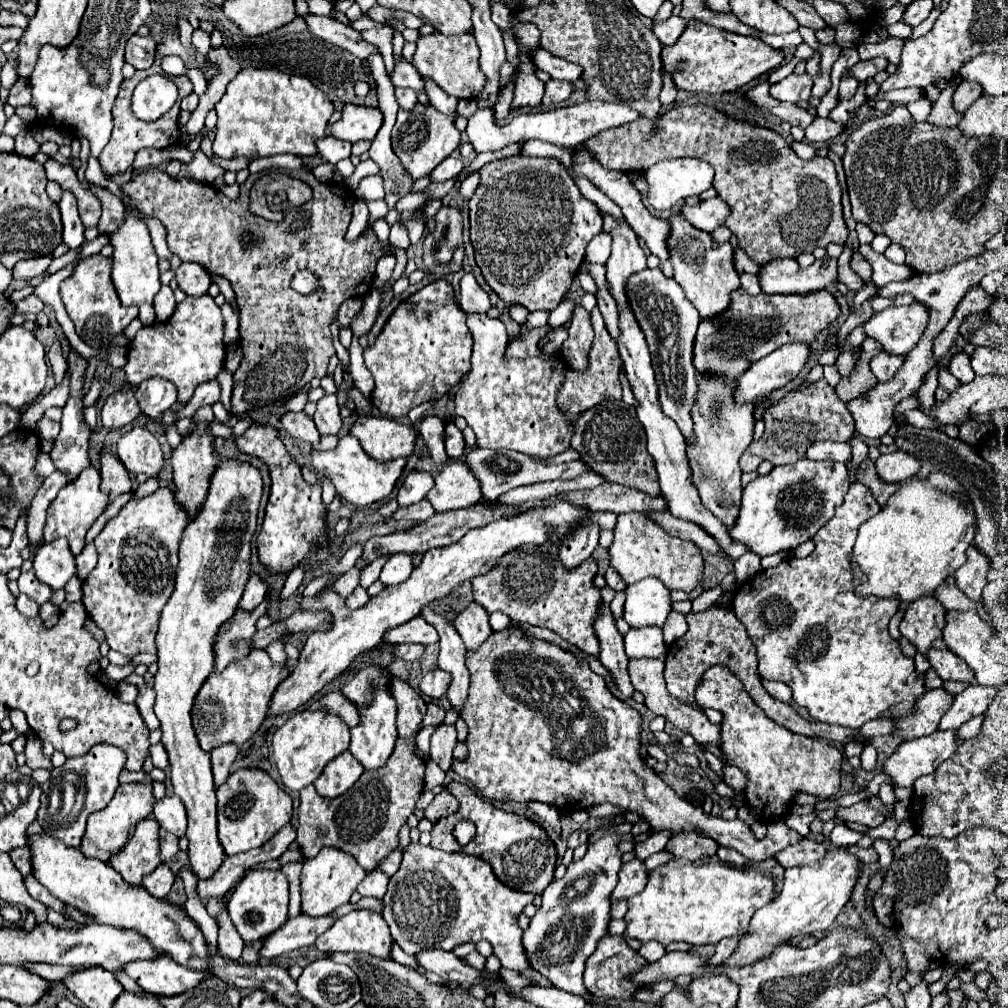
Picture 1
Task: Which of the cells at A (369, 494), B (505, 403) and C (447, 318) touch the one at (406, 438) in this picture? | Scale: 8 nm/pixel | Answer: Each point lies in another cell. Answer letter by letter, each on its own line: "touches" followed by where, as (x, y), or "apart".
A: touches (370, 455)
B: apart
C: touches (389, 417)

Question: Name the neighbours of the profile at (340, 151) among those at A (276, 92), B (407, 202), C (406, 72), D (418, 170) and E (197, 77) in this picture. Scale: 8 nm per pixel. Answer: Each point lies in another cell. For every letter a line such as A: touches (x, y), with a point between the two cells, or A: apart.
A: touches (315, 142)
B: apart
C: apart
D: apart
E: apart

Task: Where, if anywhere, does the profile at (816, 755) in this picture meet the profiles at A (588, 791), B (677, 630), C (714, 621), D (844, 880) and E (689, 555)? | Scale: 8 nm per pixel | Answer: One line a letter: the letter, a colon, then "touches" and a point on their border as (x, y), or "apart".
A: touches (775, 820)
B: apart
C: touches (756, 703)
D: apart
E: apart

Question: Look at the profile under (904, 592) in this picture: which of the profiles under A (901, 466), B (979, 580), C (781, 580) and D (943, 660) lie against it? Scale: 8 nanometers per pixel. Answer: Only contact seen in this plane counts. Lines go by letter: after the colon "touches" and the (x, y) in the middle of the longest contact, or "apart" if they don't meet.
A: touches (909, 478)
B: touches (965, 560)
C: touches (856, 537)
D: apart

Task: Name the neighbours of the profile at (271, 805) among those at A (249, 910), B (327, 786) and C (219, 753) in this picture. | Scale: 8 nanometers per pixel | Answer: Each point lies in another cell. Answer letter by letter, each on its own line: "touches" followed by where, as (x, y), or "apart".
A: apart
B: apart
C: touches (224, 781)

